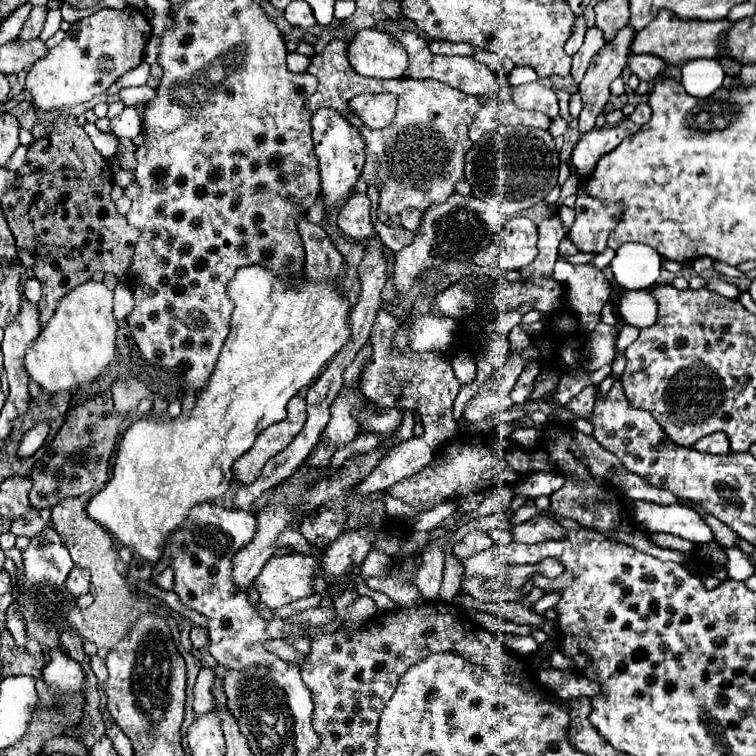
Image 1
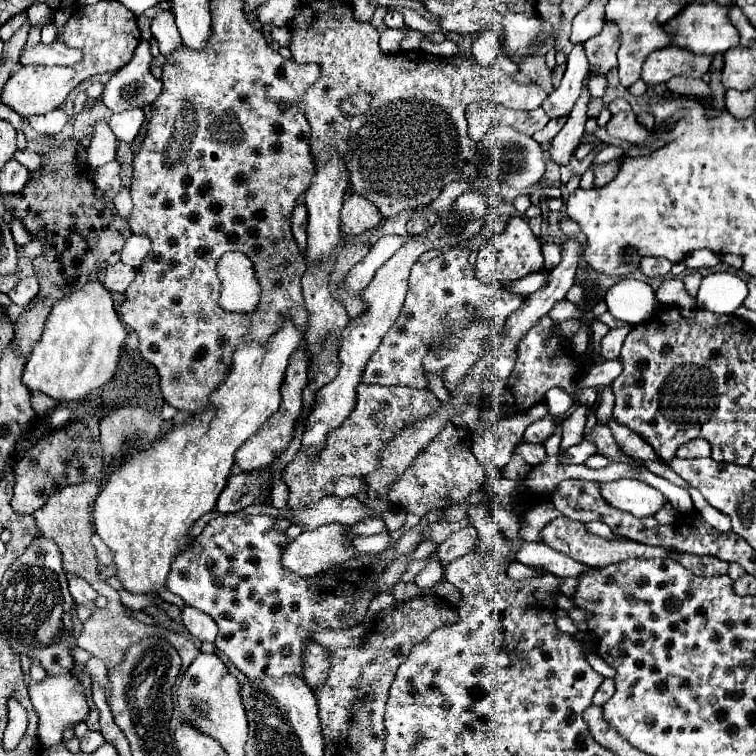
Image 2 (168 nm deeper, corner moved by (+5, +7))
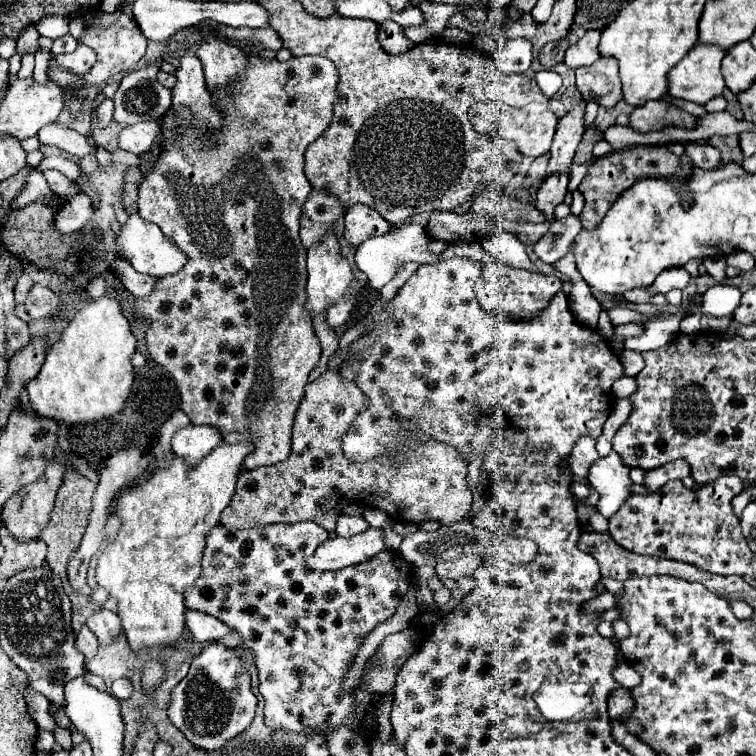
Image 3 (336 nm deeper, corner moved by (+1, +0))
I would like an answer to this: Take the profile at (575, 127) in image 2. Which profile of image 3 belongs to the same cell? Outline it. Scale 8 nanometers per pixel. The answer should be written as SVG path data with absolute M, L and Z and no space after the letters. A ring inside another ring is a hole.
M568 176L548 178L536 194L536 208L544 214L544 220L554 220L554 208L564 202L568 188Z

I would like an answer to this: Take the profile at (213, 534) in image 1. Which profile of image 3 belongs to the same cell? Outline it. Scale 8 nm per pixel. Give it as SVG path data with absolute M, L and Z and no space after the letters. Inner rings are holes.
M316 522L296 524L270 524L268 528L252 528L240 532L228 532L224 526L216 526L206 538L206 550L202 556L202 574L192 588L188 588L186 608L210 614L232 630L242 634L244 648L256 656L256 668L260 678L260 694L266 700L264 724L270 728L284 728L296 734L318 732L328 736L340 726L352 724L356 708L354 692L344 692L342 682L354 664L360 638L366 636L366 628L374 628L396 612L398 602L412 586L412 566L398 558L398 554L384 550L362 564L316 572L306 568L306 556L324 542L328 532Z

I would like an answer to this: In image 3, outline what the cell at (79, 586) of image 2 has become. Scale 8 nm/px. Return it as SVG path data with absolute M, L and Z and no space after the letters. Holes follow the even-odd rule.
M96 610L96 614L92 614L88 620L88 628L94 632L100 644L110 644L118 638L118 634L122 634L120 618L110 610Z

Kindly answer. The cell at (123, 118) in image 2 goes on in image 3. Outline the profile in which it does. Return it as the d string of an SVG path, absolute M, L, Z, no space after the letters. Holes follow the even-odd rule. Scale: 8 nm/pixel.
M156 120L138 122L120 132L118 146L136 156L144 156L158 142L158 136L160 136L160 124Z

